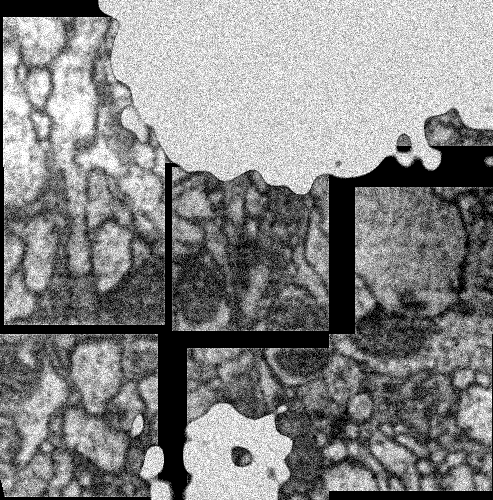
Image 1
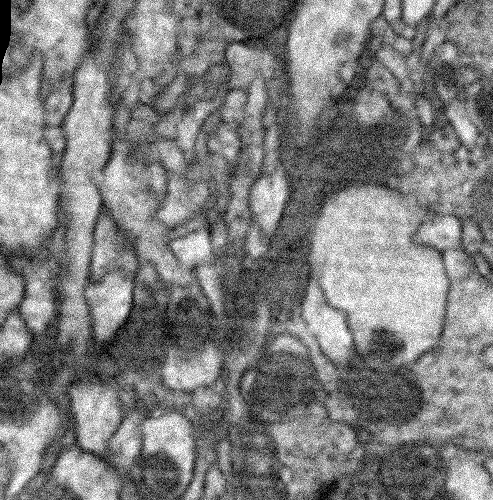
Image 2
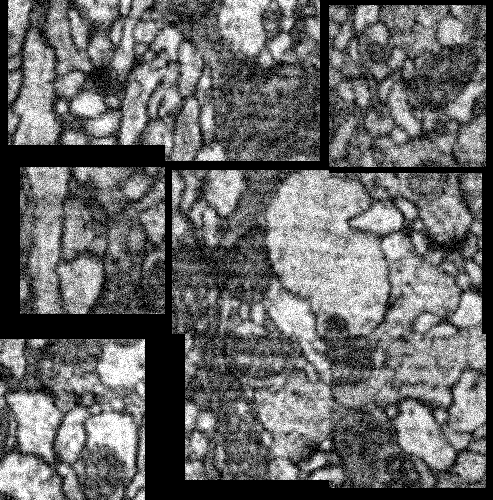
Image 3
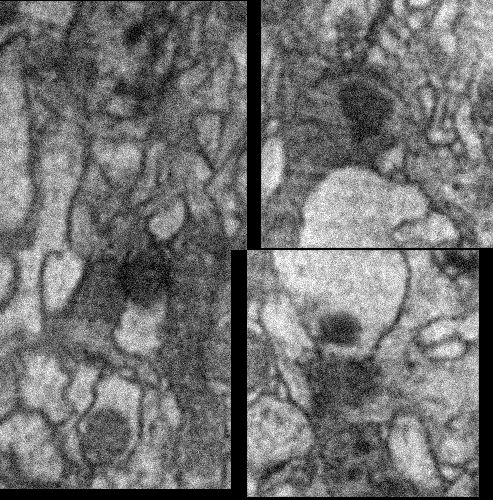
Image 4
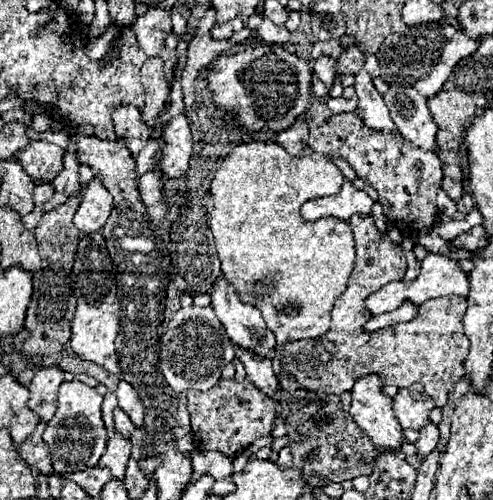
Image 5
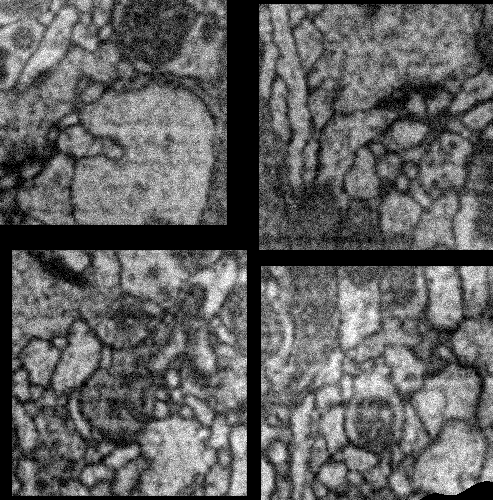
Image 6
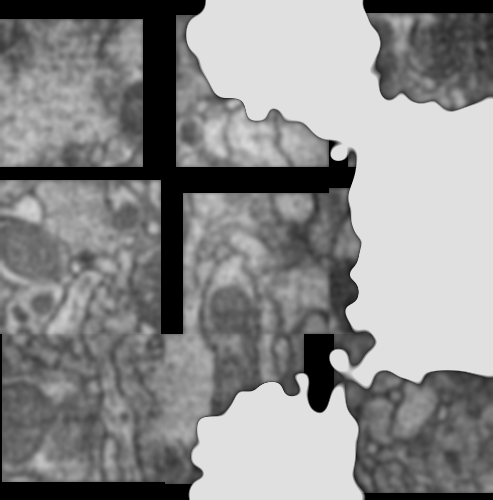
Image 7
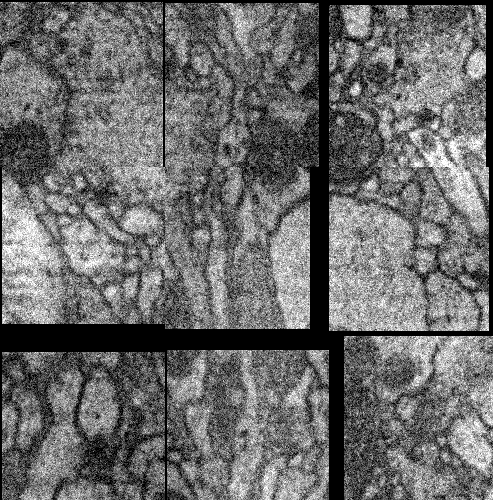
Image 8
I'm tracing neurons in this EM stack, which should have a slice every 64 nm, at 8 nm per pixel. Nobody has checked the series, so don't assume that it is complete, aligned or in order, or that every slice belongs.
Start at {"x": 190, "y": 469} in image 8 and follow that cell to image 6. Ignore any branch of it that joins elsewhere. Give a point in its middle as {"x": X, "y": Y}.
{"x": 346, "y": 383}

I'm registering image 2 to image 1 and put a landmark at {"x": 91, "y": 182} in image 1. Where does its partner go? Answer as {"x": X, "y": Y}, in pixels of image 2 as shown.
{"x": 98, "y": 223}

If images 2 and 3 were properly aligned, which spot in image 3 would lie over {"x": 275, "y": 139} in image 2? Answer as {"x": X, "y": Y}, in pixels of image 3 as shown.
{"x": 210, "y": 118}

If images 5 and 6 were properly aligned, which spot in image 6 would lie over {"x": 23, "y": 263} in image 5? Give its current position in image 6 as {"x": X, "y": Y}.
{"x": 431, "y": 238}

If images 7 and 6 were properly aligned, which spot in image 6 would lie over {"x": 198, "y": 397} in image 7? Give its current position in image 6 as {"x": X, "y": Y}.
{"x": 195, "y": 168}

